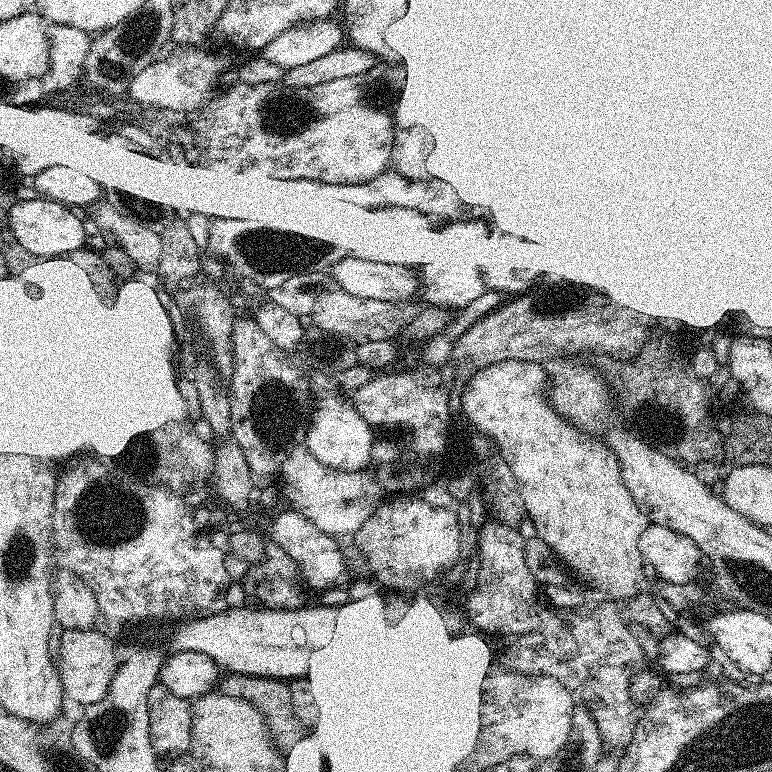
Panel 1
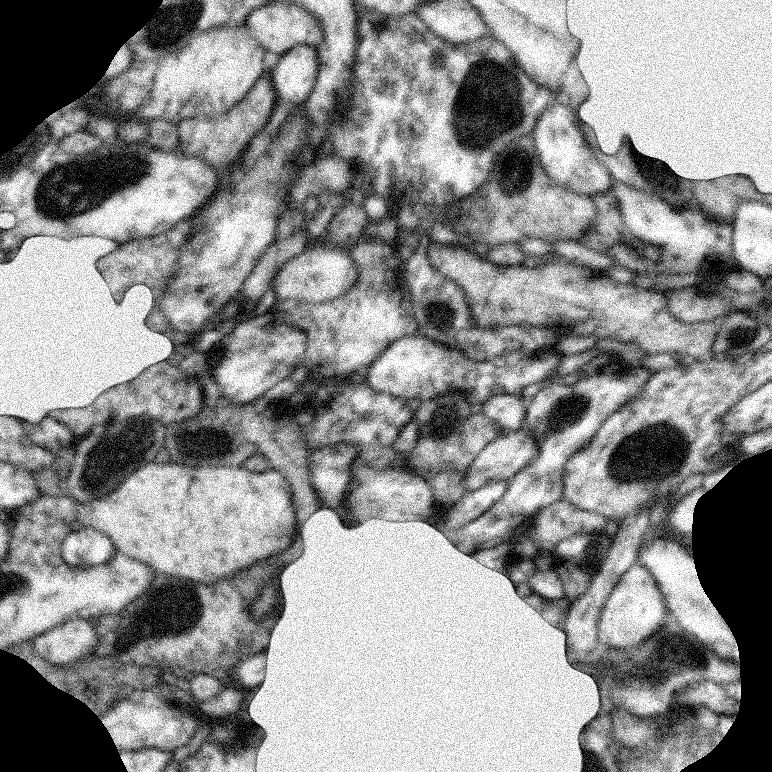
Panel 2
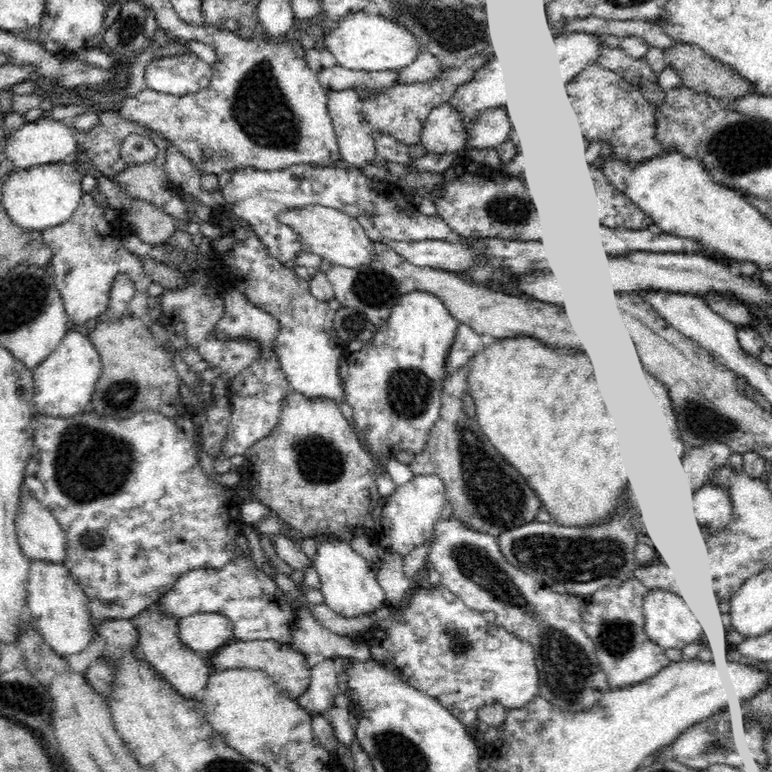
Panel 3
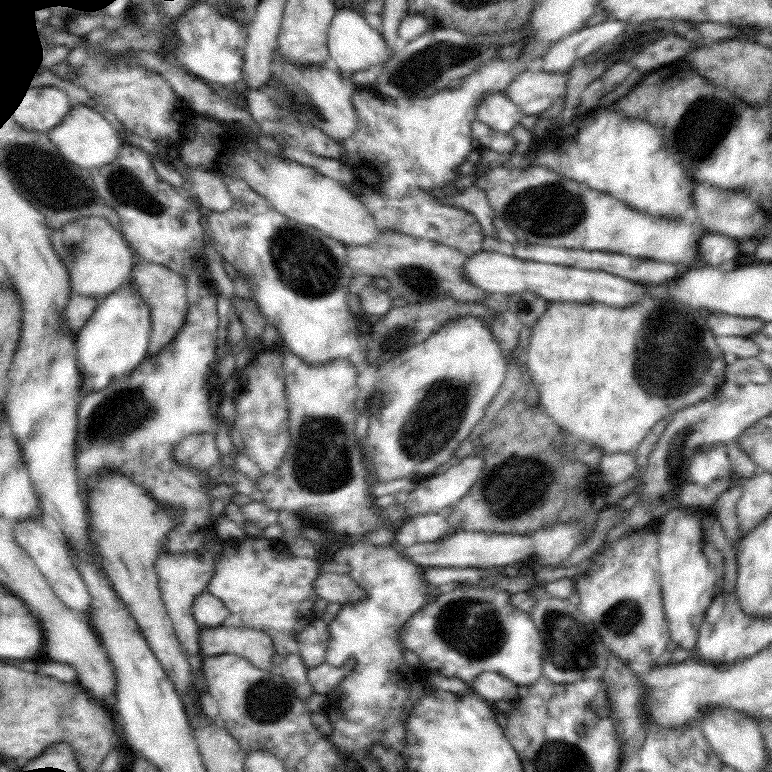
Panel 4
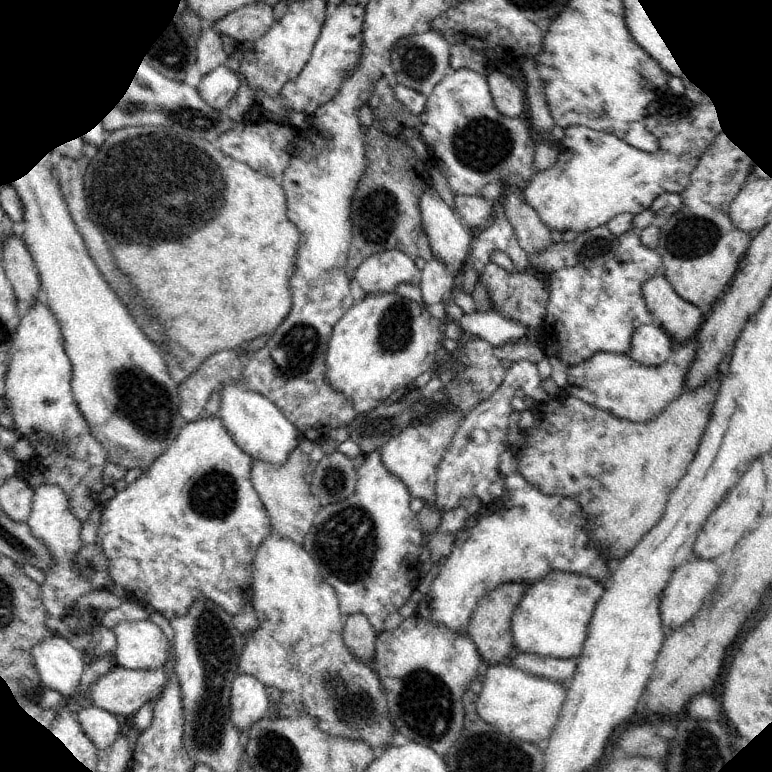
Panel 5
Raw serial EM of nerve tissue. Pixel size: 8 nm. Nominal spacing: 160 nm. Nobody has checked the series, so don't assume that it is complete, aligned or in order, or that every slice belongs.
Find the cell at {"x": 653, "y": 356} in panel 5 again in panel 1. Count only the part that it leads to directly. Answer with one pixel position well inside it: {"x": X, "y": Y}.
{"x": 188, "y": 674}

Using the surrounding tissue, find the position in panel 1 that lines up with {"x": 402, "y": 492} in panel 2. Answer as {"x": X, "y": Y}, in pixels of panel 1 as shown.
{"x": 433, "y": 309}

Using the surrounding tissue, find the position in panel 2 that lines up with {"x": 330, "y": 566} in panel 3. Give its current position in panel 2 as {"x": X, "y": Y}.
{"x": 294, "y": 264}

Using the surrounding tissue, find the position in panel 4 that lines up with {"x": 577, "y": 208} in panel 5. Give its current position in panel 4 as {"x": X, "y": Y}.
{"x": 365, "y": 646}

